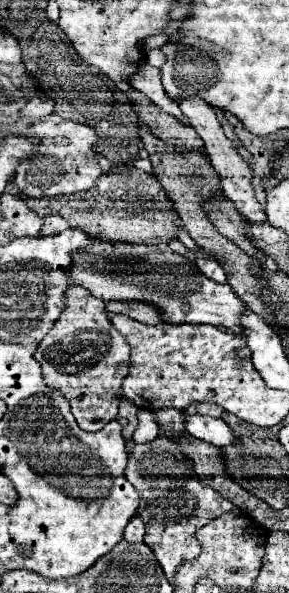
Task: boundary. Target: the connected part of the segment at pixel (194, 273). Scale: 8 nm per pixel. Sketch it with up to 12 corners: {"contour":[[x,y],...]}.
{"contour":[[74,253],[70,283],[240,335],[242,301],[186,257]]}

